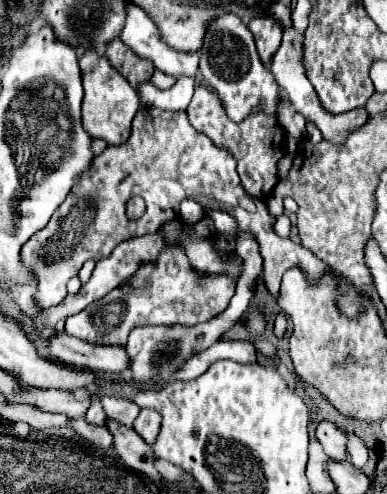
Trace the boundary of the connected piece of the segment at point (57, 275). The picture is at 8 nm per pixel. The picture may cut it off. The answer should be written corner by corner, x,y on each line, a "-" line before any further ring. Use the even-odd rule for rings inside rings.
144,108
136,114
132,122
132,134
130,138
120,144
120,146
108,146
100,156
94,158
94,166
88,174
80,178
80,182
74,184
72,192
68,198
62,202
62,206
54,212
46,228
36,232
21,248
21,259
23,264
30,268
38,279
38,289
34,294
36,304
40,306
57,306
66,296
66,280
70,274
76,276
78,270
86,260
102,260
106,258
122,240
130,240
134,236
142,234
152,234
162,228
162,224
176,220
180,216
180,202
192,198
206,208
212,210
228,210
238,220
240,230
248,230
254,234
254,238
260,244
260,254
264,258
264,280
268,292
276,298
280,294
280,280
284,276
284,270
290,270
292,266
300,266
304,270
304,276
308,282
320,278
320,274
328,274
328,266
322,266
320,258
316,258
310,250
304,250
304,246
294,244
290,238
280,238
274,232
274,222
272,214
268,214
268,204
262,198
252,198
242,186
240,186
240,176
236,172
236,162
234,158
226,152
220,150
206,134
194,130
194,126
188,122
186,112
164,112
160,108
-
132,196
140,196
146,202
146,212
140,220
130,222
124,214
126,202

